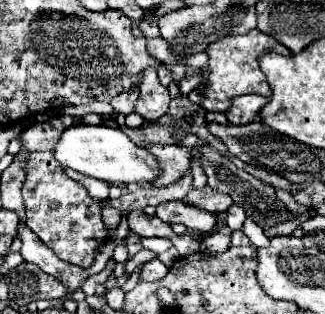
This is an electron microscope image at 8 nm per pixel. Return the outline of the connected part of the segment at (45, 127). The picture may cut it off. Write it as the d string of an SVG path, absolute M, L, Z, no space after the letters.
M56 115L48 121L34 123L20 133L20 147L28 151L28 159L24 161L26 181L22 185L22 197L26 210L24 223L28 225L28 229L32 229L40 237L40 241L44 241L44 245L48 245L60 259L86 269L94 263L98 249L110 237L110 229L104 225L102 217L104 207L114 207L120 209L120 213L128 213L134 209L144 209L146 205L160 205L164 201L180 199L192 189L192 173L188 171L188 177L180 177L180 181L174 181L172 185L166 185L162 189L138 189L136 193L126 191L118 199L94 199L78 181L70 179L64 173L62 165L52 155L54 141L68 125L76 121L78 119L70 115Z

